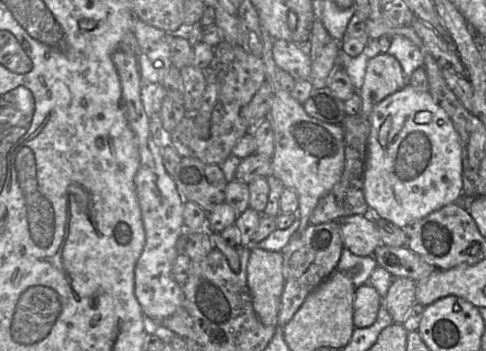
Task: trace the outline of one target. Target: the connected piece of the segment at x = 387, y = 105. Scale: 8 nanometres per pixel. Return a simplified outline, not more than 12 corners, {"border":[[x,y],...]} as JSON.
{"border":[[409,84],[368,117],[364,197],[400,228],[462,198],[459,135]]}

